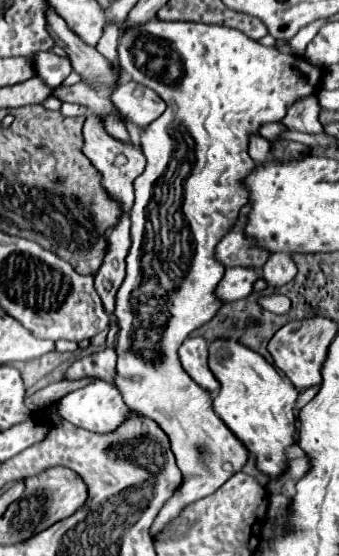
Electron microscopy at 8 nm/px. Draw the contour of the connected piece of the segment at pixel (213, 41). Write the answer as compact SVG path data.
M159 18L123 28L117 54L123 72L135 82L155 90L167 102L165 114L141 130L141 148L147 158L147 168L143 176L135 180L135 204L129 216L131 250L127 256L127 276L117 292L115 316L121 330L115 346L117 364L113 376L113 384L123 394L125 404L141 416L155 420L169 436L171 450L183 474L181 486L159 510L149 530L155 538L187 504L215 492L229 476L237 474L249 458L247 448L215 414L211 394L183 372L177 348L223 306L215 296L215 288L225 268L215 260L215 246L233 228L241 206L249 200L247 186L243 184L255 168L255 162L247 154L249 136L257 134L267 122L279 122L289 104L297 98L317 92L321 86L321 68L291 54L283 54L277 48L267 48L227 26L193 26L191 22L165 22Z

